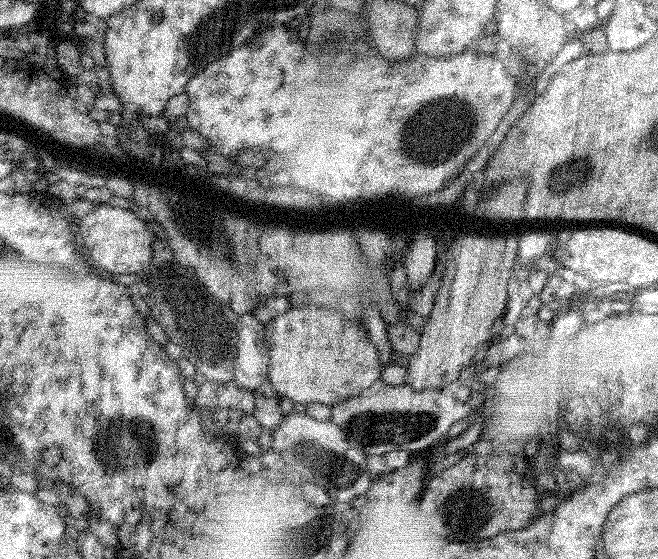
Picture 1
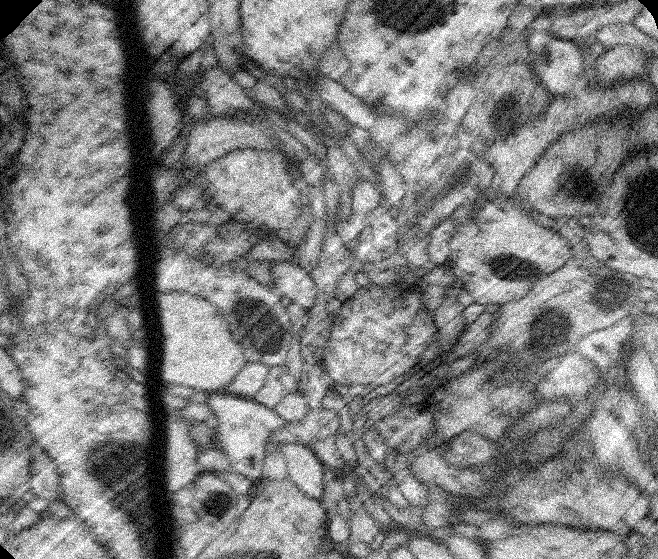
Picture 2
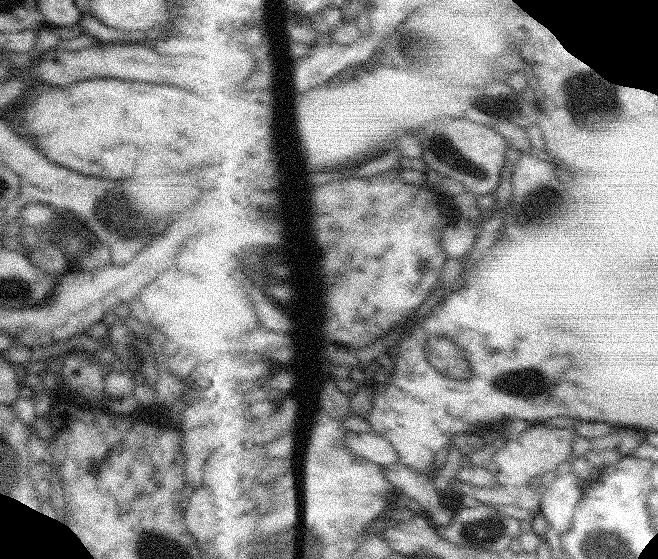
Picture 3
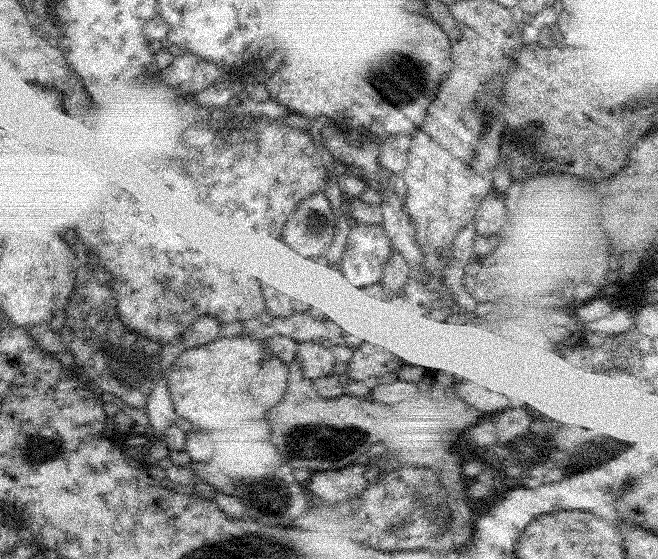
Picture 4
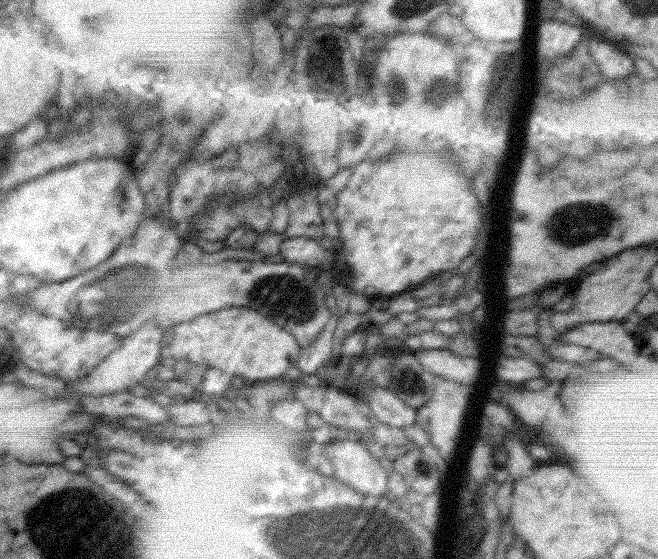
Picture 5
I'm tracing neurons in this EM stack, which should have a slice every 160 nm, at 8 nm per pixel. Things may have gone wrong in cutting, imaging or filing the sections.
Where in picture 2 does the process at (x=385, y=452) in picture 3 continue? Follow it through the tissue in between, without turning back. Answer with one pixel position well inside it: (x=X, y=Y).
(x=302, y=466)

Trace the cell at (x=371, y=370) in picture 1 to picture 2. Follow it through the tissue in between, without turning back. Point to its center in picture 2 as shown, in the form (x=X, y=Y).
(x=183, y=347)

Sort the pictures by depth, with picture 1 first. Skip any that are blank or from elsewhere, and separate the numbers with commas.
1, 4, 2, 5, 3

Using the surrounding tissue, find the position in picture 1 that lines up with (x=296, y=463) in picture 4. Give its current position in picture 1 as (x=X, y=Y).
(x=375, y=442)

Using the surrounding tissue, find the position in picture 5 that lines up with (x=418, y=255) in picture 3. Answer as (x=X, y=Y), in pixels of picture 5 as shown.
(x=457, y=180)

